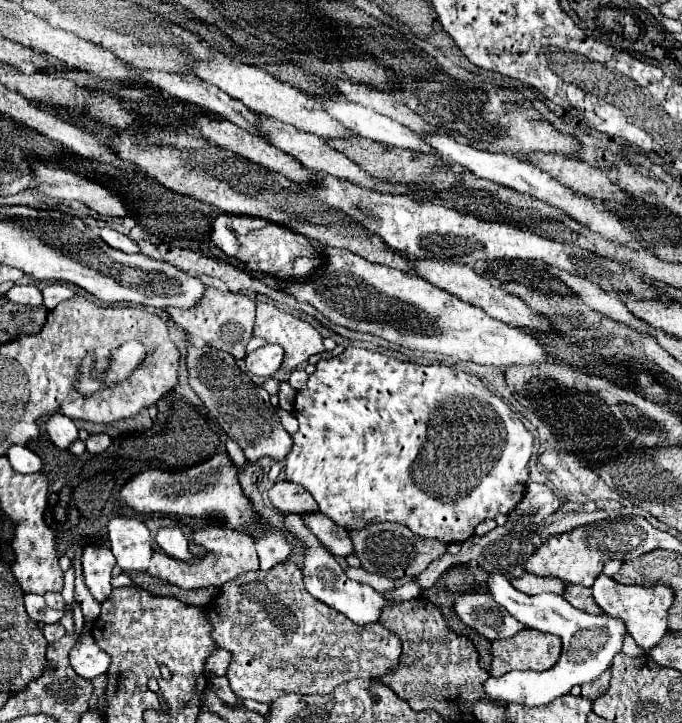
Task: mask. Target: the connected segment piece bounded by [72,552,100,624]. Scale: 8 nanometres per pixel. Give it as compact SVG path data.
M80 552L76 554L76 558L72 560L72 564L76 568L76 594L74 594L74 598L76 598L82 614L84 614L84 622L92 624L100 616L100 602L96 602L92 598L90 590L84 586L84 578L80 574Z

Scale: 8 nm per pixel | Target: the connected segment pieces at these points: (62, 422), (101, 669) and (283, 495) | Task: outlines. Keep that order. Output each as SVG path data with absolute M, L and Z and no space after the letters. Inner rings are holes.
M54 414L50 416L50 420L46 422L46 430L48 430L48 438L50 442L58 448L58 450L66 450L72 440L78 438L78 428L74 426L74 422L64 416L64 414Z
M84 632L78 638L78 644L70 650L70 666L74 672L86 680L92 680L100 674L106 674L110 666L108 654L100 650L92 638L92 632Z
M276 482L268 490L268 498L270 498L274 508L278 508L280 512L286 512L286 514L304 516L304 514L318 512L318 506L316 506L314 498L300 484Z

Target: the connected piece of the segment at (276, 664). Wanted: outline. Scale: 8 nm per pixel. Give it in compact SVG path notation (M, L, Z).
M280 562L276 566L272 566L272 570L264 572L264 570L256 570L256 572L248 572L248 574L242 574L238 578L232 578L230 582L222 584L220 586L220 592L212 598L210 604L206 604L206 614L208 614L208 622L212 626L212 640L216 646L232 652L232 662L228 666L228 672L226 672L226 678L230 682L230 688L232 692L246 700L246 698L252 698L256 702L264 702L264 704L272 704L278 696L282 694L330 694L338 684L342 682L348 682L352 678L378 678L382 674L386 674L388 670L392 670L400 658L400 638L396 634L392 634L390 630L386 630L380 622L374 622L374 624L368 624L368 626L358 626L358 624L352 624L344 614L336 612L334 608L326 606L324 602L316 600L314 596L310 596L304 588L304 582L302 582L302 572L296 568L296 564L292 562Z

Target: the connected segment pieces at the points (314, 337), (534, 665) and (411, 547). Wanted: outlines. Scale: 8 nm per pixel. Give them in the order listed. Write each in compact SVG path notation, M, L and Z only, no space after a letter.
M258 302L256 306L254 336L262 336L286 350L284 370L296 370L306 364L312 354L324 352L322 336L306 320L286 314L268 302Z
M524 628L508 640L492 642L492 676L512 670L550 670L562 652L560 636Z
M368 524L364 530L350 532L350 538L364 570L392 580L416 578L428 568L430 562L446 552L446 546L440 546L440 542L428 542L428 538L420 538L400 524Z

